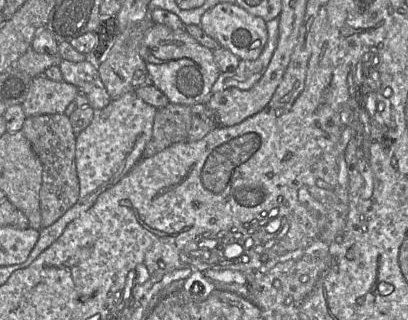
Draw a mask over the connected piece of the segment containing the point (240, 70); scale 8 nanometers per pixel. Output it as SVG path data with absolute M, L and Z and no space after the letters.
M279 18L266 22L267 42L259 57L255 60L240 60L232 72L220 72L212 86L210 94L236 87L250 89L263 75L277 46L279 37Z

